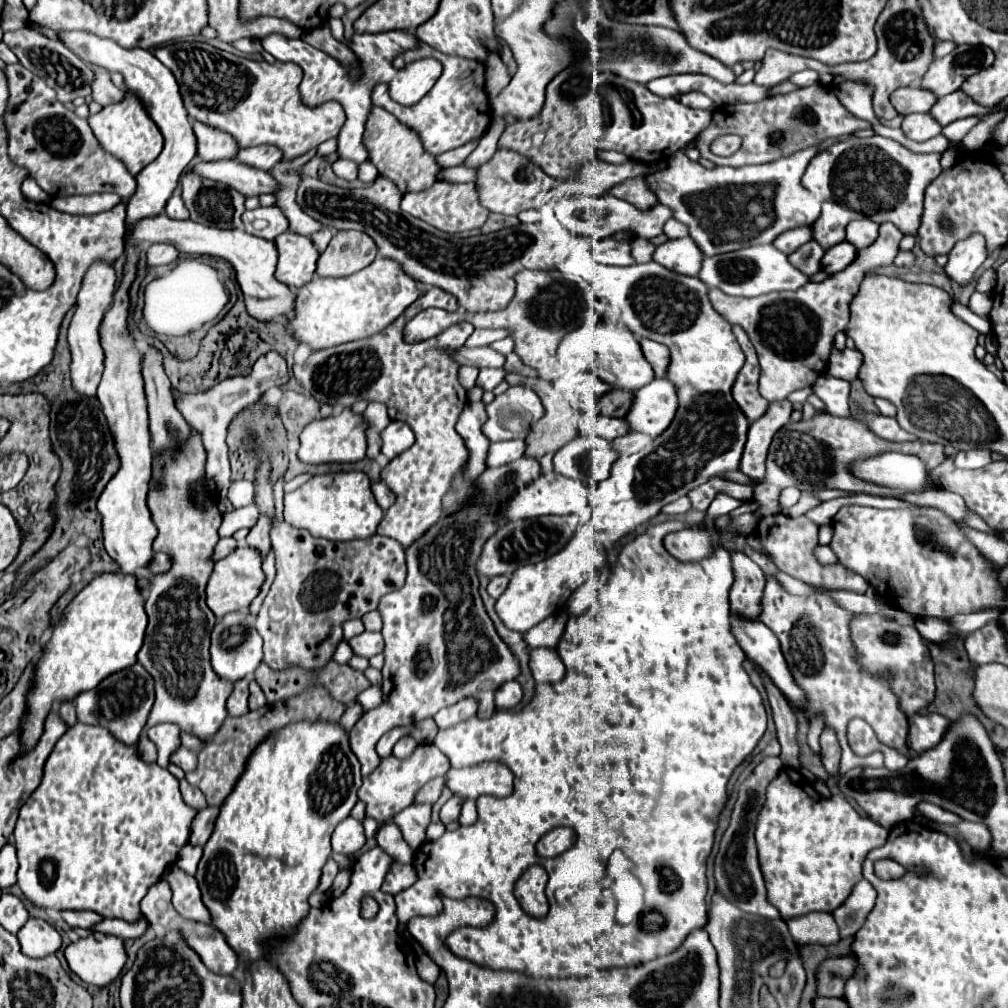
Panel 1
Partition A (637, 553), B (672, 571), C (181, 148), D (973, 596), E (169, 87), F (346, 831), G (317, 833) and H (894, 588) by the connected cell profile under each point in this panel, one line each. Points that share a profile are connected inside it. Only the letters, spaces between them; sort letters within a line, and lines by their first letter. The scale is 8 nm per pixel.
A B
C E
D H
F
G

